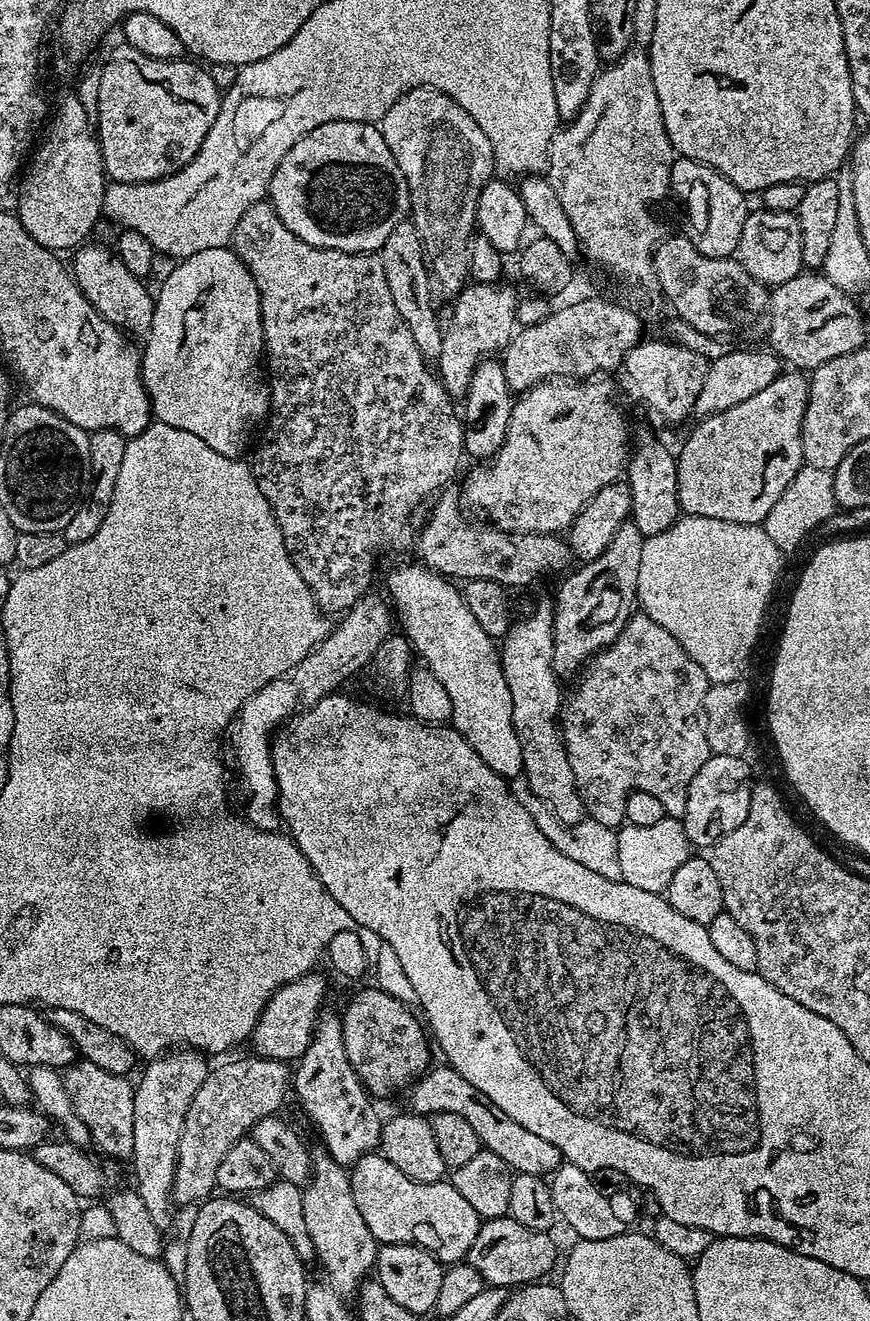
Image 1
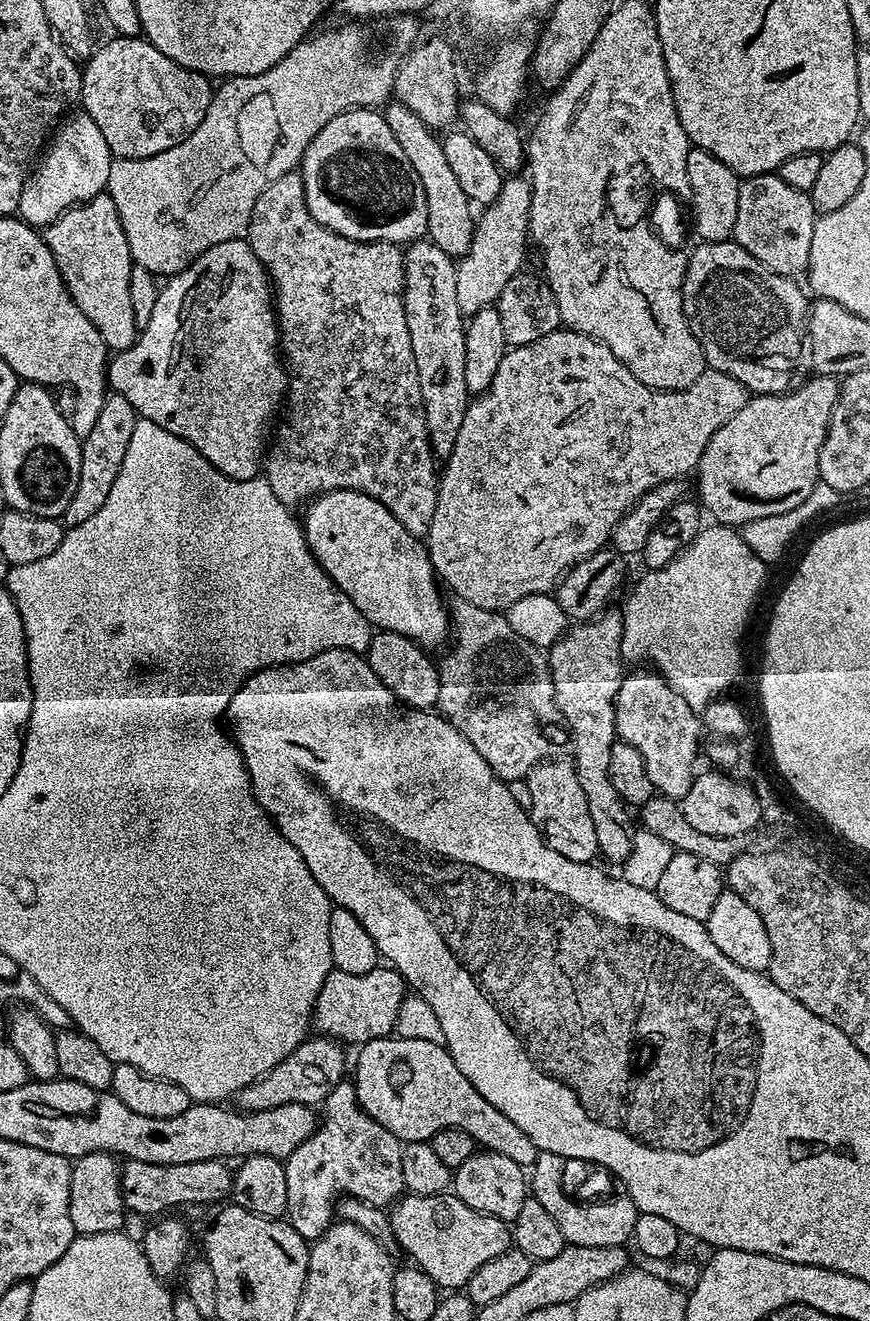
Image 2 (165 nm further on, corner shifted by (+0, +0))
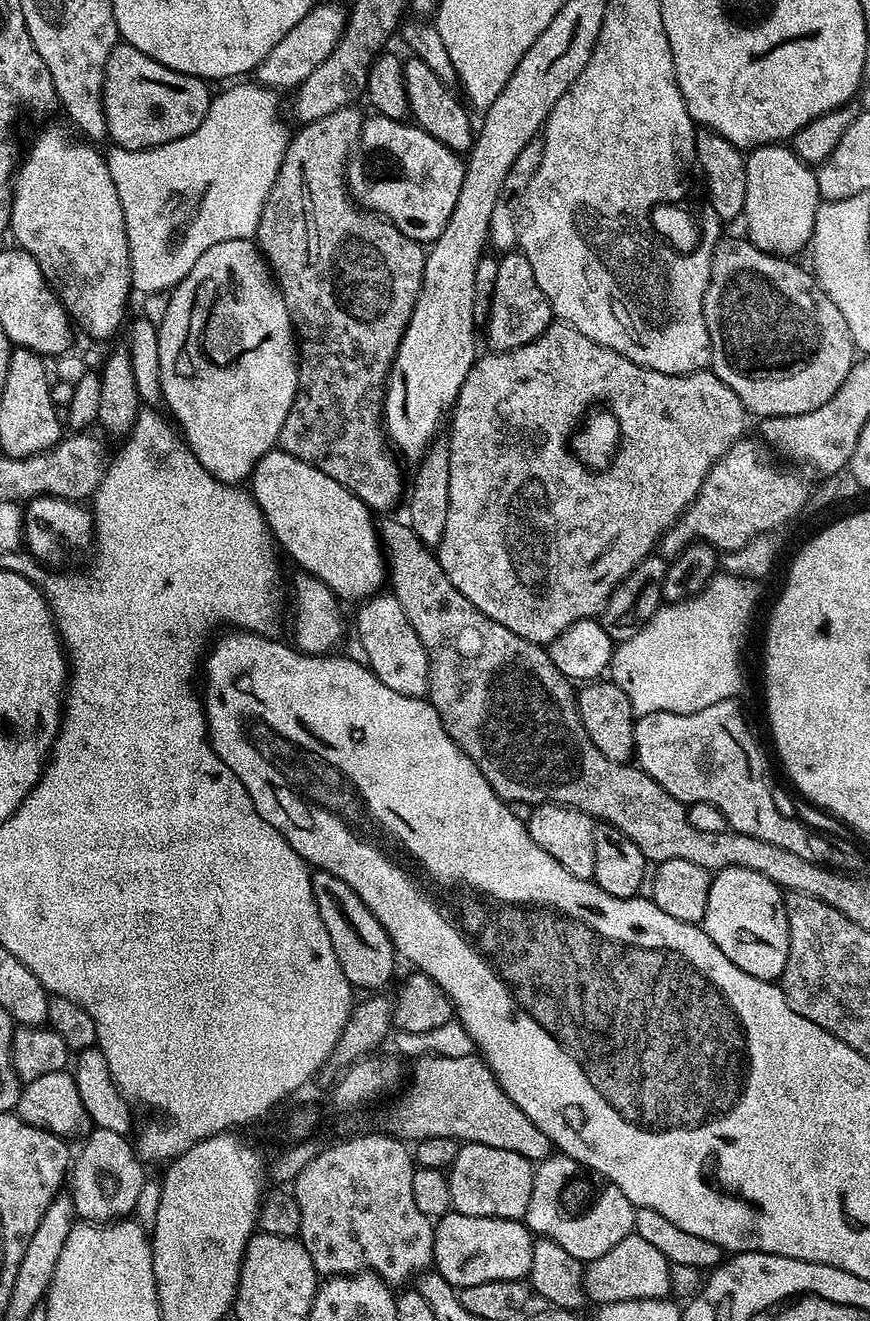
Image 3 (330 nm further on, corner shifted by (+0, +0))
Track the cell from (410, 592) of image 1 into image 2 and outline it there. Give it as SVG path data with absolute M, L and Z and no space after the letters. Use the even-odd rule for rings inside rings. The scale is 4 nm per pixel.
M342 488L338 492L326 492L313 499L307 508L308 513L302 516L302 527L304 540L312 551L312 557L318 561L321 570L336 583L336 589L346 594L346 598L350 598L354 606L358 606L373 629L410 638L425 650L433 650L432 648L438 647L440 643L443 645L449 639L450 612L446 607L446 600L444 604L440 597L441 585L432 569L427 547L412 536L410 530L402 526L402 522L398 522L398 518L394 518L394 514L390 514L390 510L386 510L382 502L364 492Z

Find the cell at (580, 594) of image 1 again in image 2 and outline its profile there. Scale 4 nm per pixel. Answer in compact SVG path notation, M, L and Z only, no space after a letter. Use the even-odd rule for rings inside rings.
M605 610L594 620L576 622L560 637L557 644L547 649L548 669L554 682L554 698L558 702L558 710L564 718L570 733L570 749L576 755L574 767L578 774L578 782L582 782L582 794L586 794L586 806L590 806L590 819L594 821L594 834L598 837L599 855L605 856L616 866L623 865L634 847L638 831L632 825L629 805L614 790L614 782L610 782L610 750L617 743L616 734L616 699L626 675L626 661L622 654L622 638L624 637L624 617L619 611Z

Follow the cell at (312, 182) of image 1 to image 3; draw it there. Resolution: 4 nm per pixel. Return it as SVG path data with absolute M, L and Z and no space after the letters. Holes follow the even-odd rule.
M379 114L369 115L360 128L360 138L353 148L344 169L348 195L362 208L375 212L388 220L406 238L431 242L446 230L450 214L454 214L454 202L458 202L458 190L462 190L464 160L438 138L426 134L415 123L386 118Z

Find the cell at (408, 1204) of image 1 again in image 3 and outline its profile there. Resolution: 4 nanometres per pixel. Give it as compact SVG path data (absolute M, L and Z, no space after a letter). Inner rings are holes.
M449 1210L445 1216L435 1221L434 1227L434 1254L432 1263L435 1271L450 1282L457 1290L466 1286L482 1286L482 1282L494 1282L495 1280L523 1280L530 1270L530 1254L534 1233L530 1231L523 1220L507 1220L506 1218L478 1218L470 1214L462 1214L455 1210Z

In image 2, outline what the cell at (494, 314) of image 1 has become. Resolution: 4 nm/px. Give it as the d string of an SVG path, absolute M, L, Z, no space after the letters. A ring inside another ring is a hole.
M512 174L498 190L498 198L479 213L470 250L459 257L456 266L458 306L465 314L491 308L500 299L506 282L517 276L525 267L524 251L530 248L528 211L532 205L532 182L523 175Z

